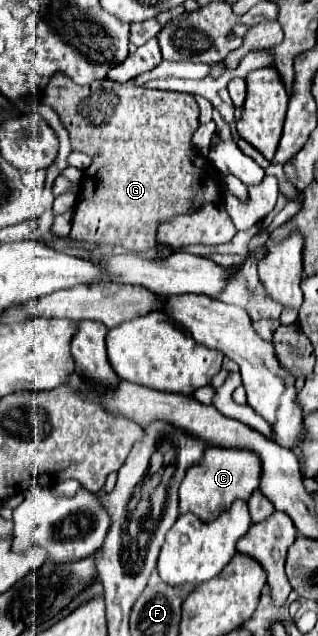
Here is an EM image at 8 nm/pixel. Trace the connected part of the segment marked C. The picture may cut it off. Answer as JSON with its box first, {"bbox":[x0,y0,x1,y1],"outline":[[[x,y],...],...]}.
{"bbox":[179,446,261,522],"outline":[[[209,446],[203,460],[191,466],[179,486],[179,512],[191,512],[203,522],[213,522],[233,500],[249,500],[253,490],[259,486],[261,462],[249,450],[229,450]]]}

